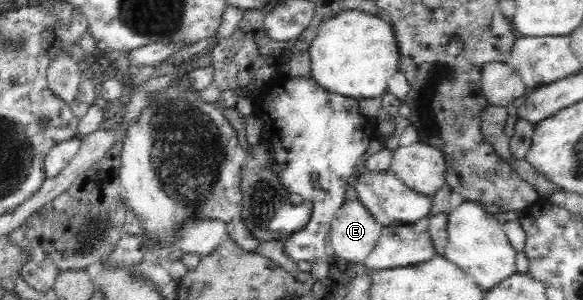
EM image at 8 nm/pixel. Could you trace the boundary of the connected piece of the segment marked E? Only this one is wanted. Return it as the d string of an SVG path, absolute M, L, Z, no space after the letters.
M346 200L328 234L334 259L361 264L374 249L383 228L361 201Z

